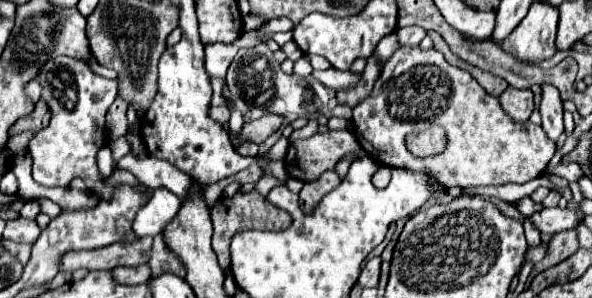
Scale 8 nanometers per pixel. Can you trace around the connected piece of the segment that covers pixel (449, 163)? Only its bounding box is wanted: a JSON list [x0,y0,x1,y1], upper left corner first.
[353,47,557,187]

